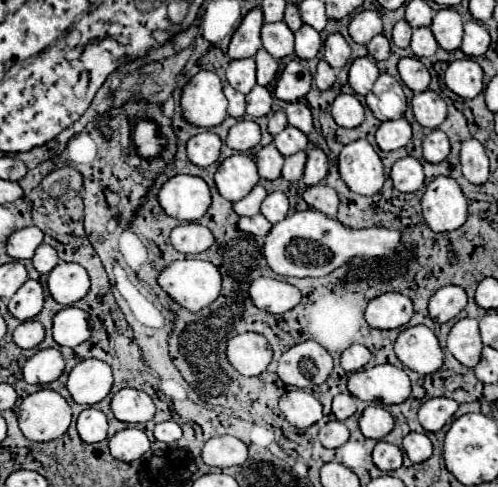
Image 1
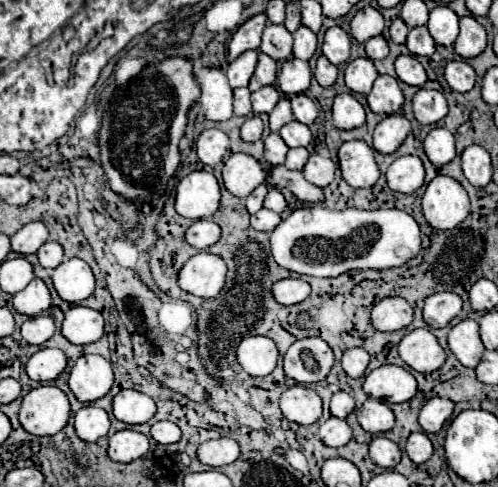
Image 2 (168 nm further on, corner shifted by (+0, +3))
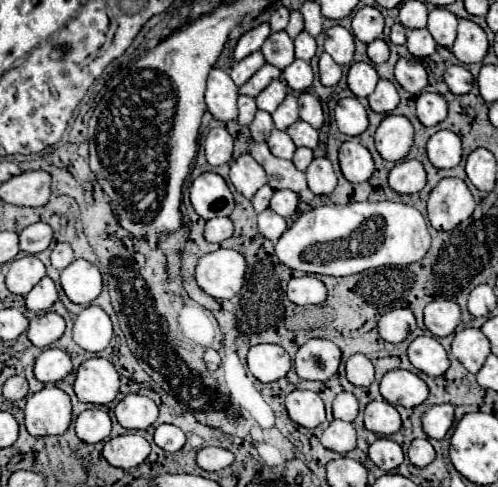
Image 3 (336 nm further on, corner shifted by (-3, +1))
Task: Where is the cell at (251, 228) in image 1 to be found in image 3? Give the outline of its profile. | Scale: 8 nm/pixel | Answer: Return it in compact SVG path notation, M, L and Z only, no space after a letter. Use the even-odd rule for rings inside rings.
M265 209L259 213L259 233L265 237L265 239L271 239L271 241L277 241L287 229L287 223L281 215L277 215L275 211L271 209Z

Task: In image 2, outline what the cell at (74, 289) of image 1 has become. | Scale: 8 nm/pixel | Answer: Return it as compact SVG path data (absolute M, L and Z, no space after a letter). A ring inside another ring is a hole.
M76 257L62 261L52 271L50 277L52 277L54 289L58 291L58 295L72 305L90 297L94 291L94 285L96 285L94 275L92 275L90 267L86 265L86 261L76 259Z

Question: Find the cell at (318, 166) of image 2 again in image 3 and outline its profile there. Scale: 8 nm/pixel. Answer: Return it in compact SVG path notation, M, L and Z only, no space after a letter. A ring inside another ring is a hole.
M327 157L313 159L307 167L307 183L315 195L329 195L337 187L337 175Z

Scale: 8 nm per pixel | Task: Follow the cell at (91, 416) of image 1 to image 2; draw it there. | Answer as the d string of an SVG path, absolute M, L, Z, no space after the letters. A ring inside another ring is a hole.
M88 405L82 407L76 415L74 415L74 427L76 433L82 441L98 441L102 437L106 437L108 429L110 429L110 419L108 413L100 407Z

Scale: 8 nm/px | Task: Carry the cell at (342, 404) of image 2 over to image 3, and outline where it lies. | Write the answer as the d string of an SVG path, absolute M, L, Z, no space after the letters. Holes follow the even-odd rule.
M339 393L333 401L333 417L341 421L355 421L357 417L357 399L353 393Z

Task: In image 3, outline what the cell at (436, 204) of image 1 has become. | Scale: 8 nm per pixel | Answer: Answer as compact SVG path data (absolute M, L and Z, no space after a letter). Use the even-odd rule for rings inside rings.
M441 179L427 199L429 221L437 231L451 231L469 219L473 209L475 199L463 179Z

